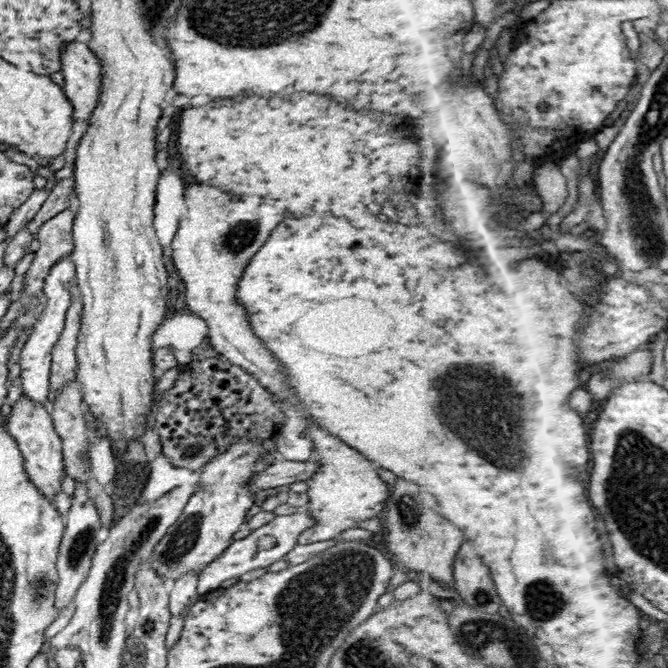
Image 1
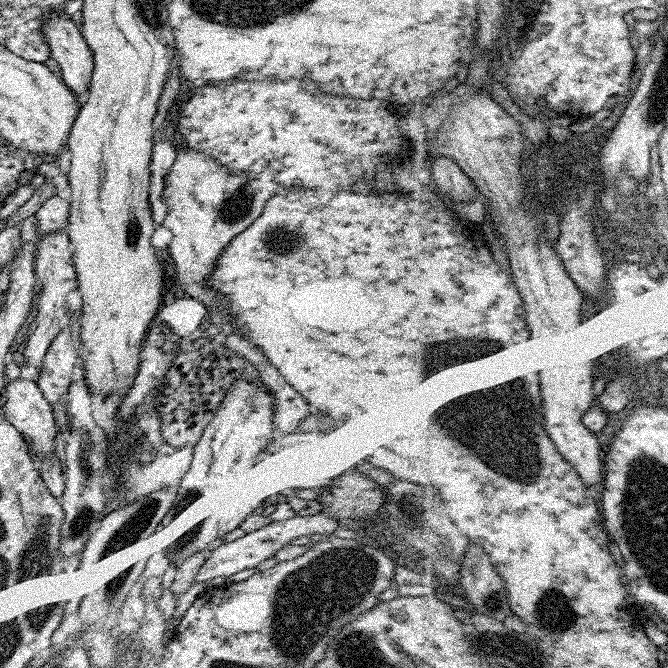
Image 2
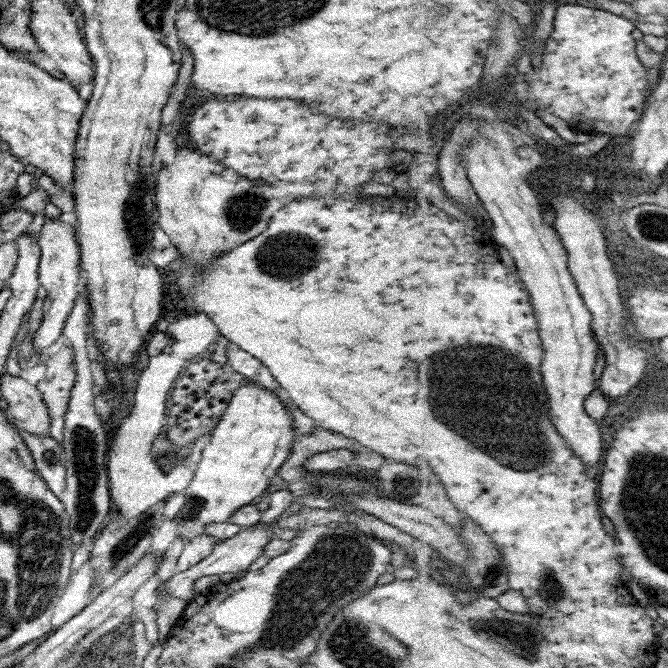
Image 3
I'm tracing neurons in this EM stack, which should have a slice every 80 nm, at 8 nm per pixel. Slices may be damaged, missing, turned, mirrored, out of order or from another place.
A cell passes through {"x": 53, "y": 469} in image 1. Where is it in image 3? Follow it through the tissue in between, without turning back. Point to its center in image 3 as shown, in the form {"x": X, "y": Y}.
{"x": 26, "y": 411}

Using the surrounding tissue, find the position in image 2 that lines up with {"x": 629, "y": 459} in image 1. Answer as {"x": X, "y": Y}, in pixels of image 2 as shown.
{"x": 637, "y": 482}

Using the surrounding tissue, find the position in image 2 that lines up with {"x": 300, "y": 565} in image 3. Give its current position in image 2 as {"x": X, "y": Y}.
{"x": 302, "y": 570}

